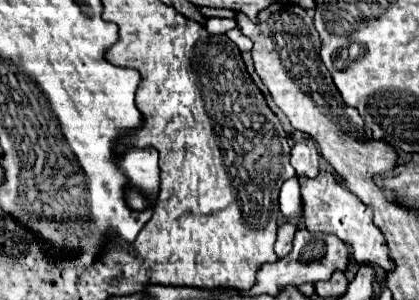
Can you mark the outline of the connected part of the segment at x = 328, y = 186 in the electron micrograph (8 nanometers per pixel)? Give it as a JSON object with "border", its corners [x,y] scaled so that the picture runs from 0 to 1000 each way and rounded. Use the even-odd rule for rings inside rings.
{"border":[[[761,570],[752,597],[714,583],[718,650],[723,650],[723,717],[728,757],[747,777],[780,777],[809,790],[838,837],[838,857],[852,877],[885,877],[909,890],[914,903],[938,897],[938,870],[928,857],[928,823],[914,790],[914,770],[890,743],[885,697],[838,637],[828,637],[795,577]]]}

